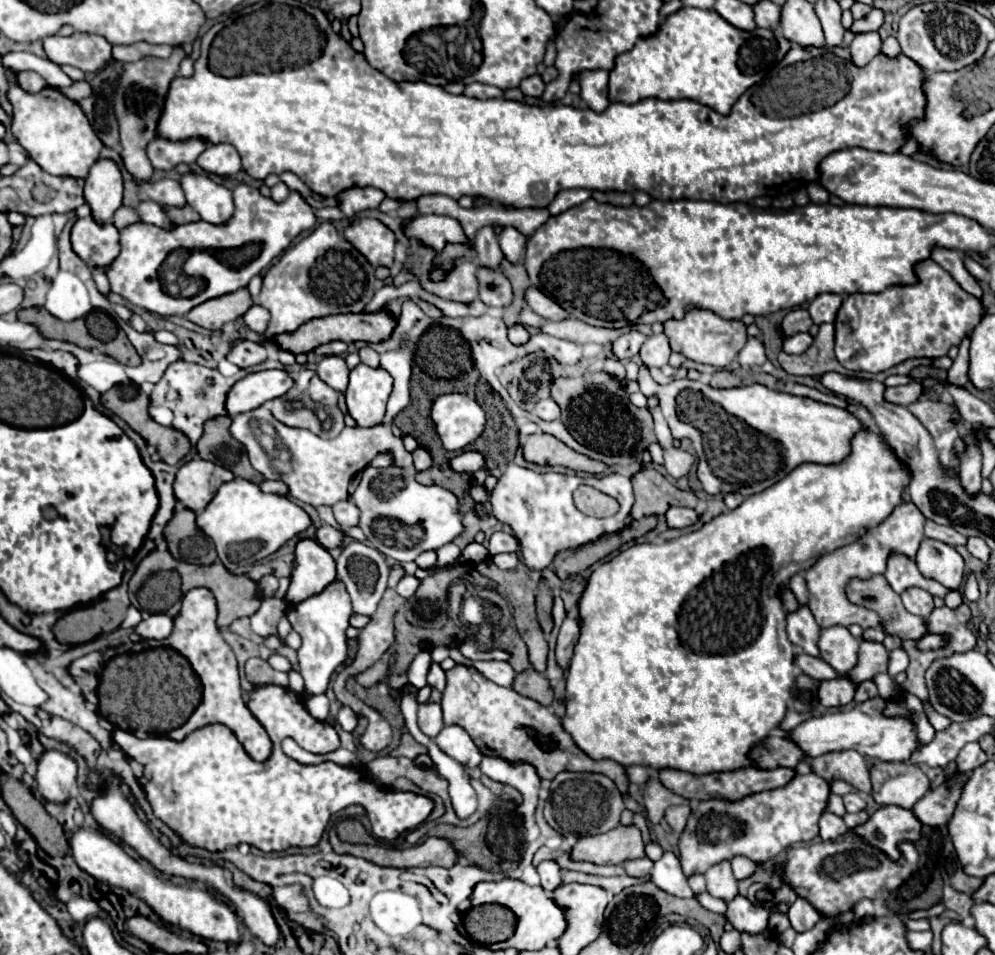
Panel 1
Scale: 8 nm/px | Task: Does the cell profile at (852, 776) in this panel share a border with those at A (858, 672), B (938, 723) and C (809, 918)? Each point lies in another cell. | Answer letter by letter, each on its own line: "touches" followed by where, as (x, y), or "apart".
A: apart
B: apart
C: apart

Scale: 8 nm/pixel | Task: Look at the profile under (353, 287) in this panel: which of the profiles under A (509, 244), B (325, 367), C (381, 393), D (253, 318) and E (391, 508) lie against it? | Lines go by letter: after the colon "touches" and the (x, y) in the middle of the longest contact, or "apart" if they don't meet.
A: apart
B: apart
C: apart
D: touches (268, 313)
E: apart

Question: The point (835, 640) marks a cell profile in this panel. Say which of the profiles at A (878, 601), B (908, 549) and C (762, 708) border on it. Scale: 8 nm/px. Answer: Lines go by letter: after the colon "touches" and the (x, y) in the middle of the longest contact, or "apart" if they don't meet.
A: apart
B: touches (835, 625)
C: apart

